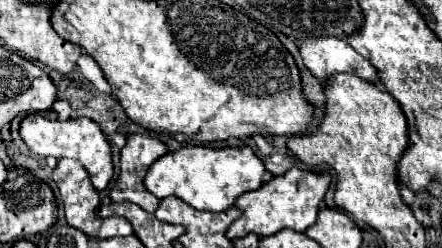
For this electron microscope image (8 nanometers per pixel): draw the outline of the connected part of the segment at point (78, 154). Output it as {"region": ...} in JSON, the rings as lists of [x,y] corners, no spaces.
{"region":[[[29,114],[23,118],[19,134],[27,148],[35,152],[37,156],[55,156],[55,158],[75,158],[79,160],[85,170],[89,172],[89,178],[93,186],[101,192],[107,188],[111,176],[113,176],[113,162],[111,162],[111,148],[107,138],[103,136],[101,128],[89,120],[89,118],[69,118],[65,122],[59,120],[47,120],[39,114]]]}

